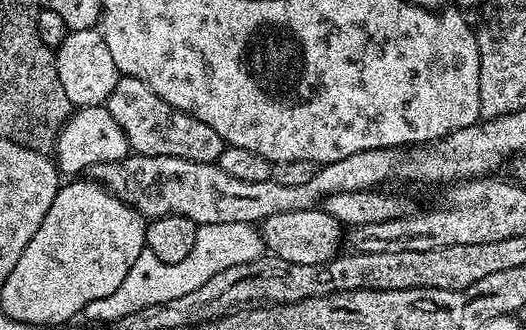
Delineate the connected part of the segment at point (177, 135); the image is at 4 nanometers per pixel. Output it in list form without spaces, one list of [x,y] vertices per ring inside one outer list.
[[[121,77],[114,85],[114,93],[110,93],[106,104],[118,125],[125,131],[128,146],[138,155],[161,155],[162,157],[178,157],[195,163],[216,163],[226,146],[222,137],[210,129],[198,117],[190,117],[178,109],[174,109],[158,93],[137,79]]]

